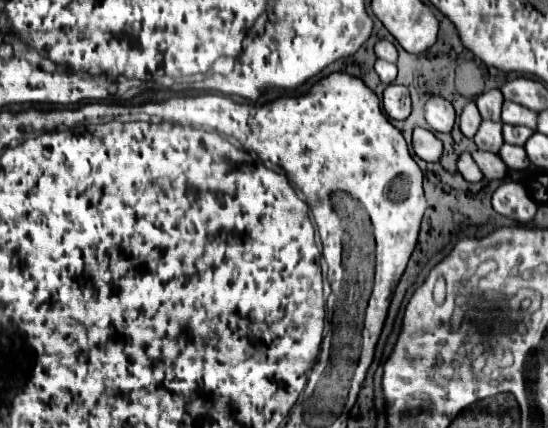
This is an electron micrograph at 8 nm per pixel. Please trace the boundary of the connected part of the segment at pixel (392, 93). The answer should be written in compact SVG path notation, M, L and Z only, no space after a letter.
M390 84L384 90L382 106L392 120L406 120L410 116L410 94L406 86Z

